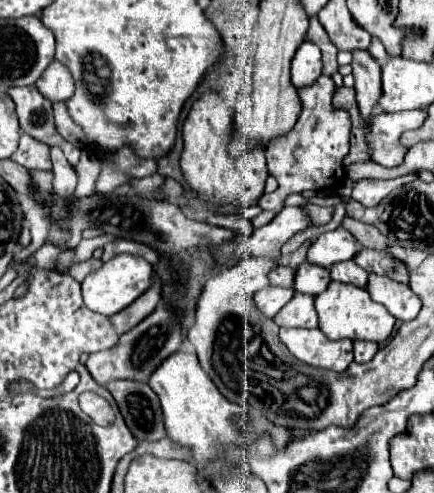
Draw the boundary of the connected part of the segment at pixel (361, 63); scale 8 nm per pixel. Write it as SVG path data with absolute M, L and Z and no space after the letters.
M355 50L351 54L357 104L363 120L367 120L377 106L377 96L381 96L381 66L367 50Z

